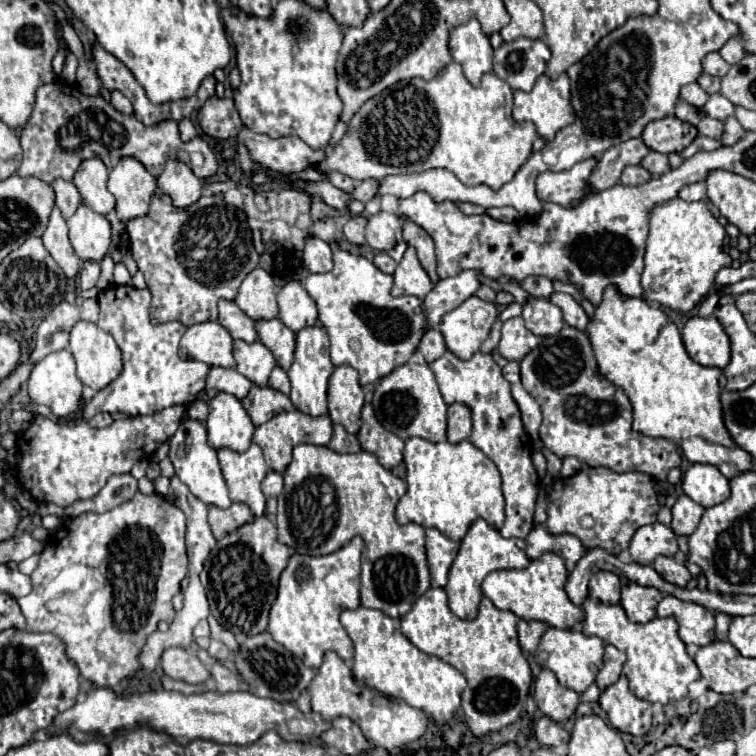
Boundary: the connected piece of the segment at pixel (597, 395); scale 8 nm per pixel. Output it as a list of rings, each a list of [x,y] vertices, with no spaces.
[[[565,326],[557,336],[547,336],[541,340],[541,344],[531,350],[523,360],[521,360],[521,382],[523,388],[537,400],[543,412],[543,422],[541,422],[541,440],[545,448],[549,448],[553,454],[559,458],[575,456],[579,462],[589,464],[589,466],[605,466],[613,472],[631,472],[639,470],[655,480],[663,482],[669,474],[671,468],[681,464],[681,454],[677,446],[667,440],[667,438],[651,438],[639,432],[631,430],[631,402],[625,396],[625,392],[605,380],[597,364],[591,356],[591,340],[585,332]]]

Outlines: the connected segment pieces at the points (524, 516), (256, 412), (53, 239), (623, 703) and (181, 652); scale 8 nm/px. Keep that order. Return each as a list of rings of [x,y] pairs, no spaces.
[[[447,350],[441,358],[429,364],[435,372],[439,390],[445,402],[461,402],[469,406],[473,414],[473,432],[471,442],[495,462],[503,478],[503,496],[505,496],[505,524],[501,534],[505,538],[525,538],[533,528],[533,510],[539,492],[539,474],[531,462],[529,438],[521,424],[519,406],[511,396],[511,384],[505,380],[501,368],[491,354],[473,354],[471,360],[457,358]]]
[[[257,384],[251,386],[251,392],[241,402],[255,426],[267,422],[277,412],[293,408],[293,402],[289,396],[285,396],[283,392],[275,392],[275,388],[269,388],[269,386],[261,388]]]
[[[55,206],[49,218],[49,224],[43,232],[43,244],[47,248],[47,252],[55,258],[55,262],[63,268],[65,276],[73,278],[79,272],[79,258],[67,238],[67,222],[61,216],[59,208]]]
[[[621,674],[621,678],[619,678],[613,686],[609,686],[609,688],[605,688],[605,690],[601,692],[599,704],[601,704],[601,708],[607,712],[609,722],[613,724],[613,728],[617,728],[619,732],[629,732],[629,734],[633,734],[633,736],[643,736],[643,734],[649,732],[649,728],[651,728],[651,702],[637,698],[637,696],[629,690],[625,674]]]
[[[167,648],[161,656],[161,666],[163,672],[167,676],[171,676],[173,680],[185,680],[191,684],[201,684],[209,678],[209,670],[207,666],[193,656],[191,652],[187,652],[185,648]]]

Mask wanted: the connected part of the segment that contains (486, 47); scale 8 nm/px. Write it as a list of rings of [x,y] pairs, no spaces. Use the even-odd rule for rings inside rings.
[[[475,18],[451,30],[449,50],[453,60],[463,66],[463,74],[473,86],[479,86],[481,76],[493,70],[493,46]]]

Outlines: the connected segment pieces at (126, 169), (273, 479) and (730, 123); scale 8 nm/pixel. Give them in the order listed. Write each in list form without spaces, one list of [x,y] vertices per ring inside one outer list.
[[[131,156],[121,158],[109,172],[109,192],[117,200],[115,212],[121,222],[145,216],[149,212],[149,202],[155,188],[155,178],[139,160]]]
[[[269,470],[263,484],[261,484],[261,490],[267,498],[267,512],[275,514],[275,502],[277,502],[279,492],[283,490],[283,474],[275,472],[275,470]]]
[[[735,116],[727,118],[727,120],[725,120],[725,132],[723,132],[723,136],[721,136],[721,144],[723,144],[723,146],[731,146],[731,144],[739,142],[743,136],[745,136],[745,130],[743,130],[743,126],[737,122],[737,118],[735,118]]]

